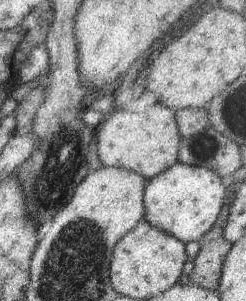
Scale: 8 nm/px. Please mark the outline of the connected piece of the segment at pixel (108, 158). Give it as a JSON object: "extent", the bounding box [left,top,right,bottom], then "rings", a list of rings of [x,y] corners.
{"extent":[94,102,182,181],"rings":[[[159,102],[139,113],[114,110],[94,129],[97,137],[97,154],[102,166],[125,168],[148,181],[178,163],[182,138],[177,128],[177,120],[174,111]]]}

